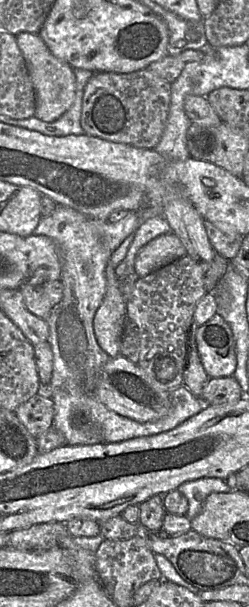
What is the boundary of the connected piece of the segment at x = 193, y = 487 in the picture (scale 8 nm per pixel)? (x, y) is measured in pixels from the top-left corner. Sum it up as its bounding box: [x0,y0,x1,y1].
[177,477,232,521]

